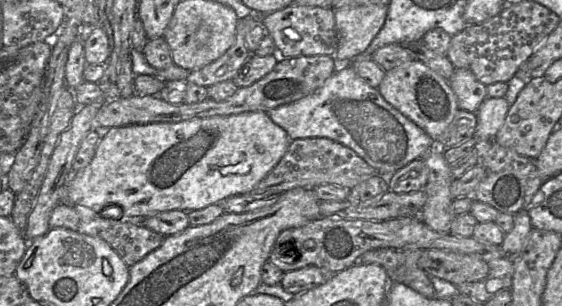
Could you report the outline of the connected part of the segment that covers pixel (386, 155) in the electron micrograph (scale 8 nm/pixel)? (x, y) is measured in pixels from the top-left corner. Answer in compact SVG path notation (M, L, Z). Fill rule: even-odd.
M354 63L341 66L312 94L295 102L274 108L268 111L267 114L276 125L286 131L291 140L327 138L336 141L353 150L382 177L392 176L412 161L423 158L429 150L435 148L437 143L413 121L389 104L382 97L378 88L371 87L361 79L354 70Z

